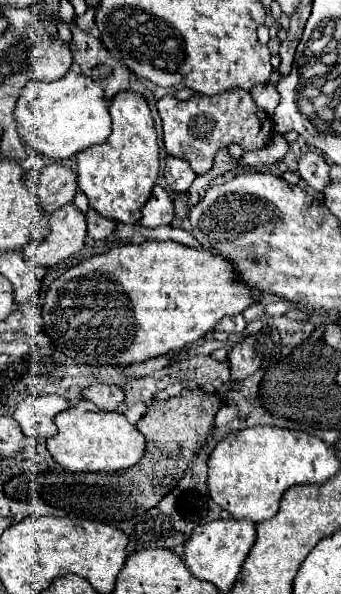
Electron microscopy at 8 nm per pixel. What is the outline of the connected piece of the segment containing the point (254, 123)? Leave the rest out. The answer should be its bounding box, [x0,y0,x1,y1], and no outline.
[158,88,272,176]

